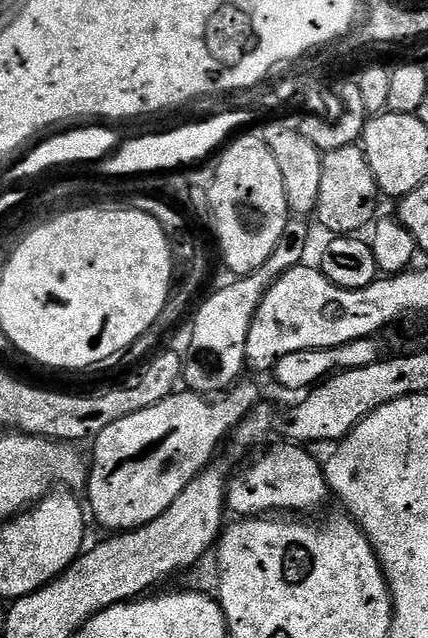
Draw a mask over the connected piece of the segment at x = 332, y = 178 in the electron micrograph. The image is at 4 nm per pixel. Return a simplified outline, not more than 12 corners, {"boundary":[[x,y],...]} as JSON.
{"boundary":[[360,145],[325,151],[314,219],[355,236],[380,186]]}

